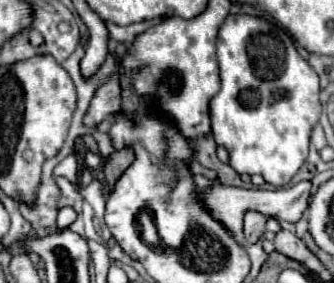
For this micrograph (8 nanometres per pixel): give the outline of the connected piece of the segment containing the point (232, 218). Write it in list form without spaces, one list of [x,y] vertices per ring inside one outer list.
[[[301,181],[293,187],[283,187],[283,189],[273,189],[273,191],[265,191],[265,189],[239,189],[239,187],[211,187],[209,191],[203,193],[203,201],[205,205],[211,209],[213,217],[219,219],[243,245],[244,235],[241,225],[243,225],[243,218],[245,211],[259,211],[267,217],[277,217],[277,219],[285,219],[289,223],[297,223],[303,217],[303,211],[309,205],[309,197],[311,197],[311,181]]]

